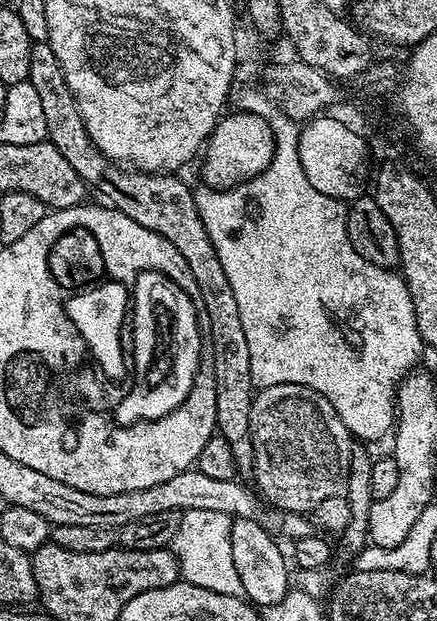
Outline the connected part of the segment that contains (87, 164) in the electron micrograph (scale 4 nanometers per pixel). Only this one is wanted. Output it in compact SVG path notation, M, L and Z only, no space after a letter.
M35 41L31 47L29 82L39 94L47 118L47 140L59 151L59 155L63 155L63 159L67 159L67 163L71 163L71 167L75 167L86 186L90 190L98 189L112 208L135 219L135 223L147 227L147 231L163 235L163 239L179 247L179 255L187 259L187 267L191 267L191 275L195 275L195 283L199 283L199 292L203 294L200 312L207 326L215 359L217 433L231 443L238 474L252 474L255 447L251 443L251 407L255 390L251 379L251 351L247 347L243 322L239 320L239 306L235 304L231 282L223 272L219 255L215 255L215 247L211 244L211 235L207 235L207 227L203 227L203 219L199 219L193 189L185 186L173 173L143 173L132 167L122 167L103 155L99 147L95 147L91 135L87 135L79 107L67 87L67 79L63 79L59 59L55 59L55 51L51 51L48 41Z

